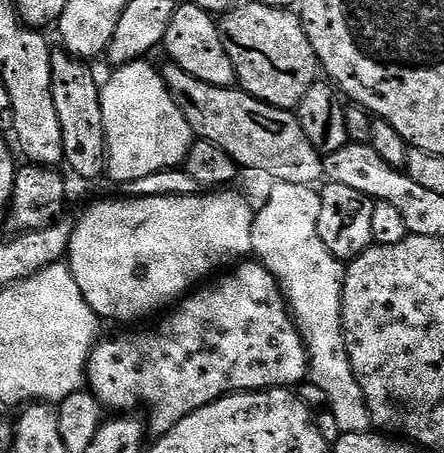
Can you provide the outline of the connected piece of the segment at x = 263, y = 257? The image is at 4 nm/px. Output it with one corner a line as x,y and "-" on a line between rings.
283,184
280,199
268,199
255,212
252,249
255,258
280,282
288,310
308,350
310,381
330,397
341,435
363,435
373,430
372,414
366,405
362,385
354,377
342,329
342,293
345,264
322,245
318,237
318,213
322,209
315,186

